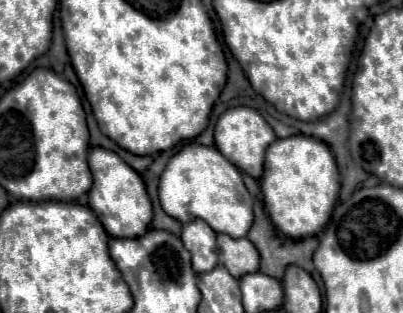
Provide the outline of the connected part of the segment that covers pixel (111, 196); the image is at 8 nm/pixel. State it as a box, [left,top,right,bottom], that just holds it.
[89,147,153,239]

